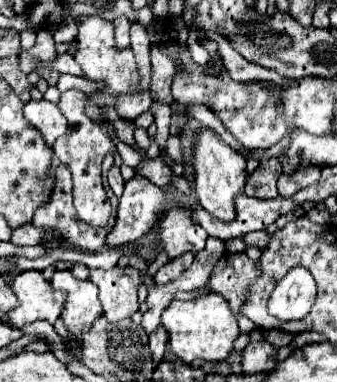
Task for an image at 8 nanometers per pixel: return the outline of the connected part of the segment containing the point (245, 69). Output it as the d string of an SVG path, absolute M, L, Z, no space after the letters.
M201 29L189 30L188 42L196 42L200 34L204 34L217 42L218 51L223 60L224 67L229 71L231 78L235 79L235 81L264 80L274 82L281 87L287 86L288 78L281 76L276 71L249 63L217 32Z

